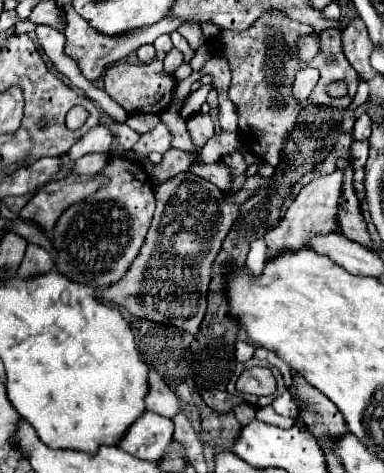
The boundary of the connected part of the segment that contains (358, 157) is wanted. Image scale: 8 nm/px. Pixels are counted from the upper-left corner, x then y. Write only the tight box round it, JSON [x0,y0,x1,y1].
[350,141,368,199]

